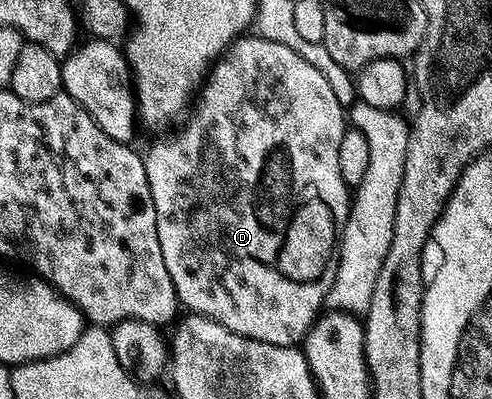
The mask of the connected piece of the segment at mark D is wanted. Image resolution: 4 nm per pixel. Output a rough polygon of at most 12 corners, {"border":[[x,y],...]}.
{"border":[[239,36],[144,154],[179,303],[298,346],[347,111]]}

